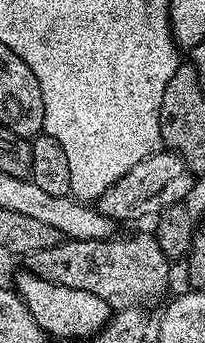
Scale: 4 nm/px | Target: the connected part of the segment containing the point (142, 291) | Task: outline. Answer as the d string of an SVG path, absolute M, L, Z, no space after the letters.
M154 234L121 235L93 241L60 241L53 245L53 249L41 249L26 256L26 270L45 281L69 285L69 289L85 289L89 293L97 293L97 297L101 297L101 301L113 309L139 307L150 299L157 298L166 289L172 264L165 257L163 247Z

